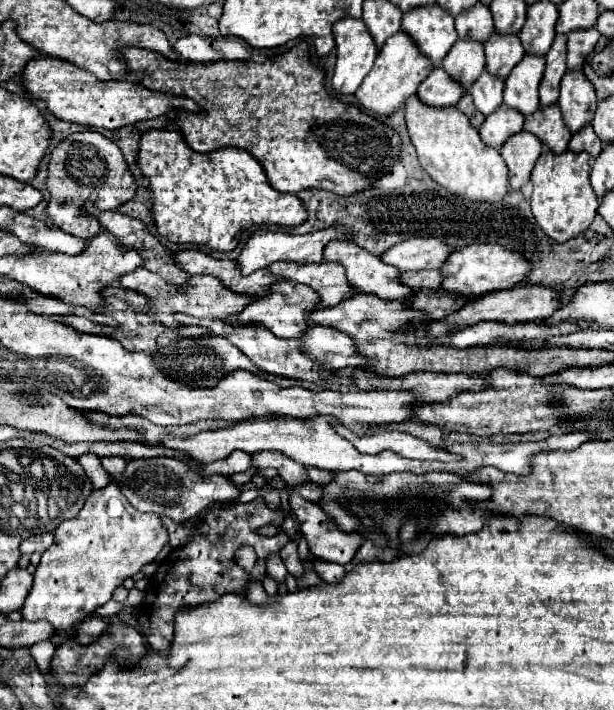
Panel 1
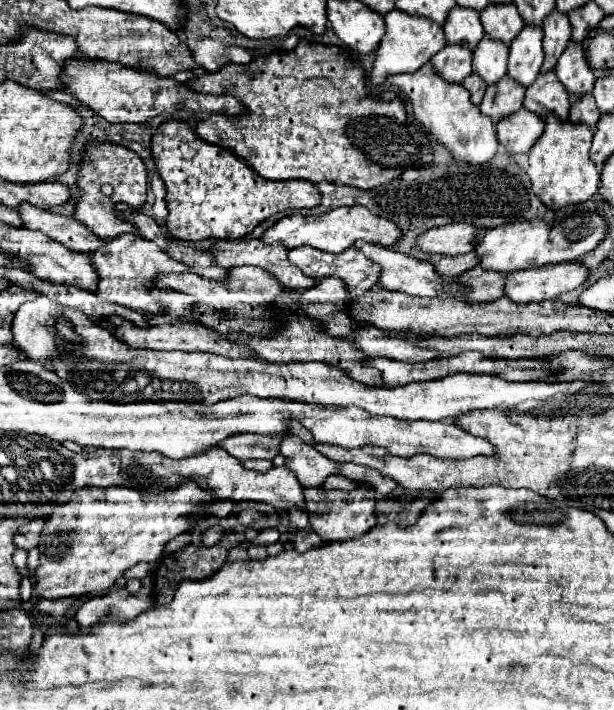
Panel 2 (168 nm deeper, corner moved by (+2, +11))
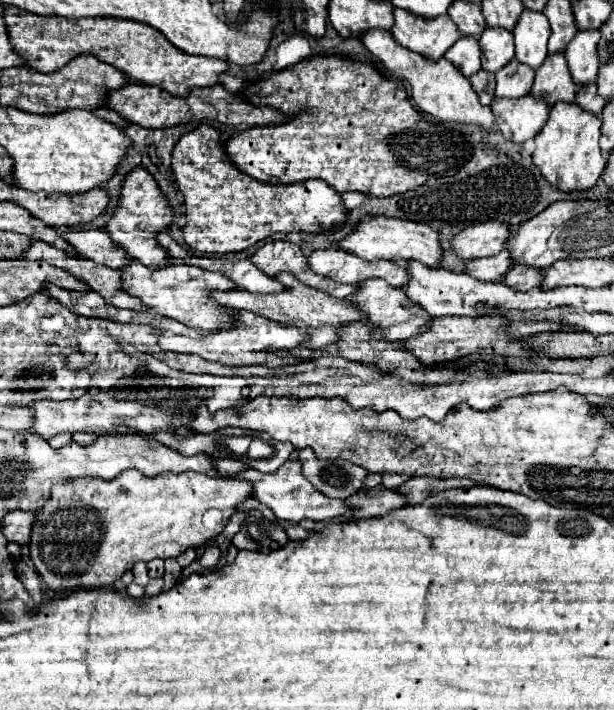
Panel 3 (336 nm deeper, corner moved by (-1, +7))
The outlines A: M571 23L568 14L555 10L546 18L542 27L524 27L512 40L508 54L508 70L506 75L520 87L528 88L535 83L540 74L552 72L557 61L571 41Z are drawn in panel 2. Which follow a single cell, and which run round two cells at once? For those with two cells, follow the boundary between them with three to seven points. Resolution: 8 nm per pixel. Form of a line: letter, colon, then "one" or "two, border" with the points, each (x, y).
A: two, border (542, 27), (541, 47), (543, 50), (543, 60), (539, 70), (540, 73)

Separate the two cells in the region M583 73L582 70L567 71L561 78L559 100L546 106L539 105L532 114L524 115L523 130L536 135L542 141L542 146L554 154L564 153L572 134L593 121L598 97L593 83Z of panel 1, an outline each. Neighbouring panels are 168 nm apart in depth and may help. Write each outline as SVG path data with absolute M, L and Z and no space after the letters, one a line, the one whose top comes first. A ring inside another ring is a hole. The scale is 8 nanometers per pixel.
M582 70L567 71L560 82L557 104L571 134L592 123L598 102L593 83L583 73Z
M557 102L546 106L539 105L532 114L524 115L523 130L536 135L542 141L542 146L554 154L564 153L572 137Z

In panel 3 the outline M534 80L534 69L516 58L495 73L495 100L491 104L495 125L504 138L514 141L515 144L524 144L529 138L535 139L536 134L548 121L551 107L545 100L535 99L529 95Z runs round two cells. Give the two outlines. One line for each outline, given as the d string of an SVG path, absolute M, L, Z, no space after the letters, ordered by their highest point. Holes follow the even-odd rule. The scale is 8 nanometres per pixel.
M513 58L495 73L495 98L523 98L529 95L534 80L534 69Z
M530 95L516 99L495 98L491 104L495 125L504 138L515 144L524 144L529 138L535 139L548 121L550 109L545 100Z

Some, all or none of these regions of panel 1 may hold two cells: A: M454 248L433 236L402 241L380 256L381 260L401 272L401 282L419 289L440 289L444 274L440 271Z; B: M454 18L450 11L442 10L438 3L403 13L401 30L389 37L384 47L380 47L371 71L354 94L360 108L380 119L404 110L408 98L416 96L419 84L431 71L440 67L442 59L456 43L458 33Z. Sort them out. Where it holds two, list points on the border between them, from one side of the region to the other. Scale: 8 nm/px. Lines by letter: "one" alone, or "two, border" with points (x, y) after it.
A: two, border (439, 270), (421, 269), (404, 270), (401, 272)
B: two, border (401, 30), (413, 40), (417, 48), (429, 59), (435, 68)

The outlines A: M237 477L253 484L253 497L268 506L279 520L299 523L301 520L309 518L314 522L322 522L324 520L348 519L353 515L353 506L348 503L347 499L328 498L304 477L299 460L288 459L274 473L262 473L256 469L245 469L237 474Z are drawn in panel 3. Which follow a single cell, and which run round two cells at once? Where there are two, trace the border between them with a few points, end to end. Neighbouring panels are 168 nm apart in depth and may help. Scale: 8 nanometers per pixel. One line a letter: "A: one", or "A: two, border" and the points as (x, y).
A: one

